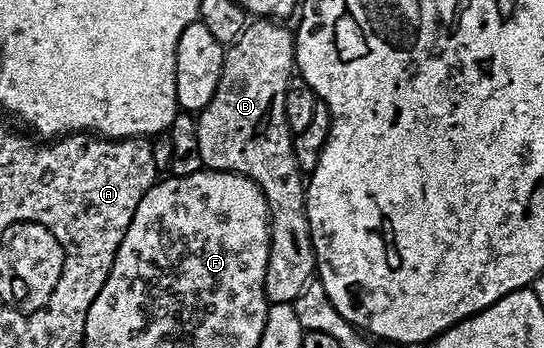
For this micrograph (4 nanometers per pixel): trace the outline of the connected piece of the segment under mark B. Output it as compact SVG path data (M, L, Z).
M254 20L247 25L245 32L235 42L229 43L226 50L224 68L220 72L220 84L216 84L216 92L212 96L212 100L208 100L206 107L197 115L198 147L200 148L203 167L207 170L224 170L232 174L243 174L246 178L251 178L261 188L262 194L266 198L266 208L270 220L270 251L268 252L268 268L264 276L264 292L266 293L267 303L270 304L276 302L289 302L292 304L296 300L296 296L300 296L306 291L306 285L312 281L316 274L314 245L310 239L310 225L306 219L304 175L301 168L296 164L294 139L290 126L286 123L286 117L284 116L284 92L288 88L288 80L296 70L296 63L294 61L294 34L291 31L286 31L282 26L285 25L278 20Z

